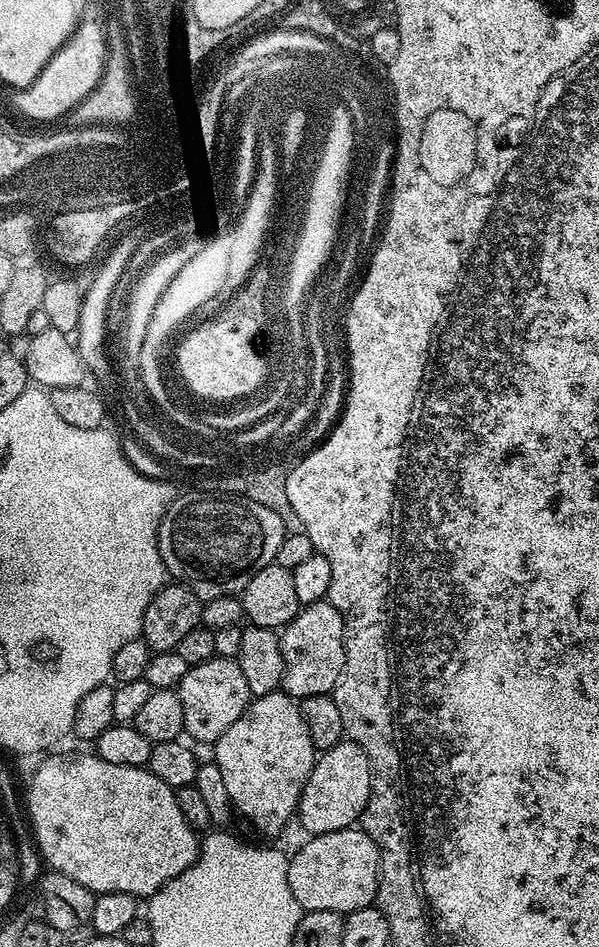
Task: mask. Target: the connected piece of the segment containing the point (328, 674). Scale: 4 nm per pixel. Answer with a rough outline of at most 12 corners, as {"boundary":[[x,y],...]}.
{"boundary":[[327,599],[280,632],[283,691],[331,693],[344,619]]}

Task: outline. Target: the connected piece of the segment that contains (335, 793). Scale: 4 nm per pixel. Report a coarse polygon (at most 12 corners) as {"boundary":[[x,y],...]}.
{"boundary":[[345,738],[317,755],[296,816],[312,836],[351,828],[372,771]]}

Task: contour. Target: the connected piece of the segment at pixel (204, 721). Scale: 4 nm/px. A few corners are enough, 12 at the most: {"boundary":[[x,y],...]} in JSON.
{"boundary":[[227,656],[191,665],[178,689],[185,733],[217,740],[253,699]]}

